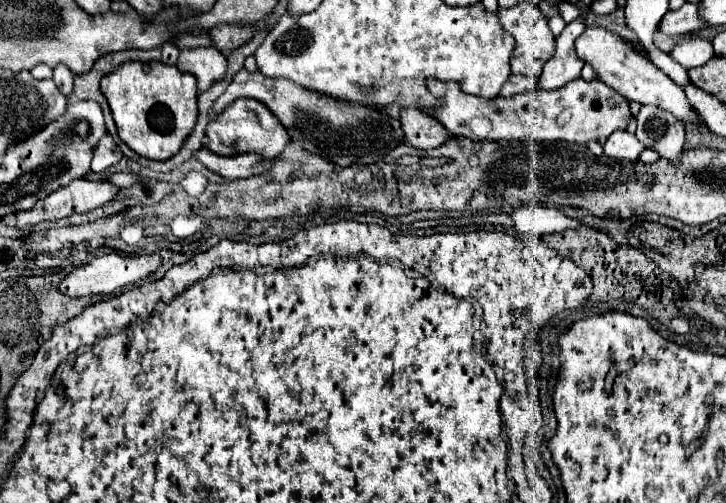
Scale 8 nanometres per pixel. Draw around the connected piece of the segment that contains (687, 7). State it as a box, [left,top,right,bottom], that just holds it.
[660,2,710,36]

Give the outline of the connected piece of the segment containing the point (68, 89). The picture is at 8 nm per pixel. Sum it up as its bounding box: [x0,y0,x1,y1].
[54,64,74,96]

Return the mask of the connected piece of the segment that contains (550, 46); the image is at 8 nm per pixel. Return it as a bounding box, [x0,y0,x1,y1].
[498,2,556,78]

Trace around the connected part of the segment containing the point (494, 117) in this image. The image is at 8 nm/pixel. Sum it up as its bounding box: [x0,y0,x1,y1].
[428,78,630,140]

